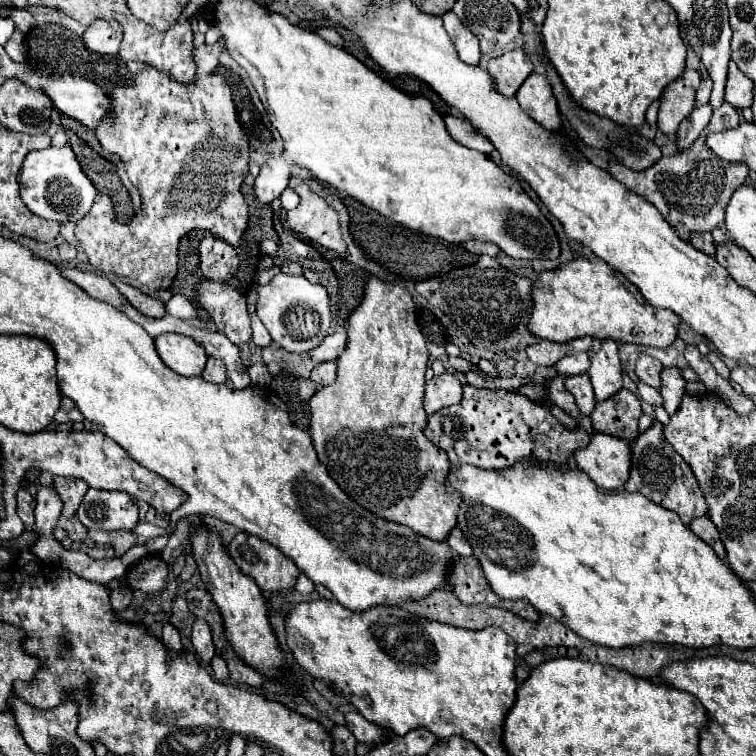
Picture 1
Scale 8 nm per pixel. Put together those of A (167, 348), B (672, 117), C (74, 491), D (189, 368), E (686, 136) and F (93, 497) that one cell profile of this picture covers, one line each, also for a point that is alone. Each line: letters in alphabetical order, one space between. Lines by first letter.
A D
B
C
E
F

